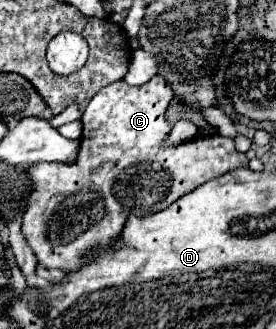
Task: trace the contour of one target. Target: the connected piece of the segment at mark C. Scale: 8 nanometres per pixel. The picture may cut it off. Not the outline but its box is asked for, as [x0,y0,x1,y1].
[22,75,248,271]

